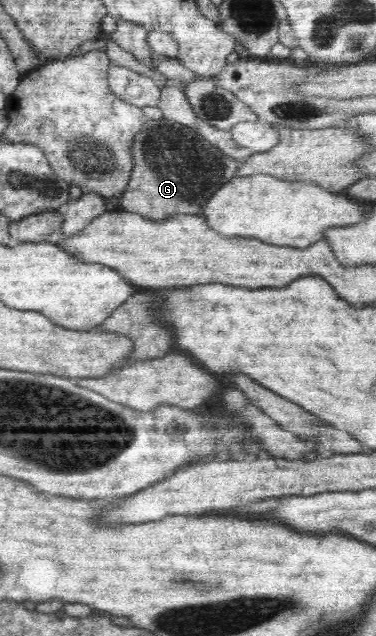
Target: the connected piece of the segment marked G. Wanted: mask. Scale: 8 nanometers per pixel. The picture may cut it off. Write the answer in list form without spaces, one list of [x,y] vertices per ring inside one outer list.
[[[165,117],[147,119],[134,138],[135,168],[122,192],[122,207],[125,212],[151,221],[162,221],[174,214],[203,214],[210,202],[207,198],[213,198],[227,178],[232,179],[234,174],[227,176],[227,170],[239,170],[241,164],[221,154],[217,146],[204,140],[195,129]]]

